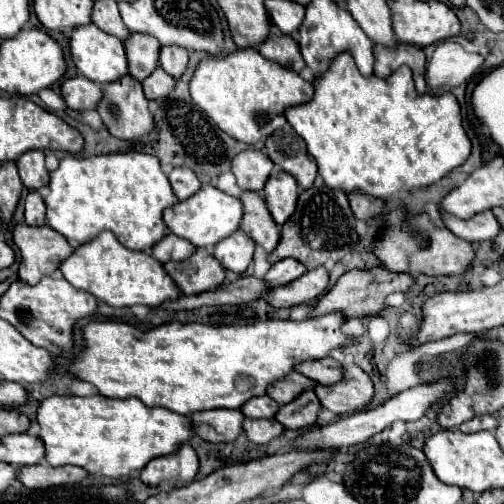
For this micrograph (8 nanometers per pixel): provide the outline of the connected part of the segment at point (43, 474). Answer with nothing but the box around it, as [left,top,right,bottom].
[16,464,84,488]

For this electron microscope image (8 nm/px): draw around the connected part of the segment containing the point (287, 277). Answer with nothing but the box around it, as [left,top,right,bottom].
[264,258,306,286]

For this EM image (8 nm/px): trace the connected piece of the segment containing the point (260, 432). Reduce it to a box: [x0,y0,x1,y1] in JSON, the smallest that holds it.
[244,418,282,444]

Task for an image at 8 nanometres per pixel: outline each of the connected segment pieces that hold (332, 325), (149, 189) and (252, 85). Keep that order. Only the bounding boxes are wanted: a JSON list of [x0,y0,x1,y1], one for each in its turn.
[[68,314,350,416],[44,152,178,250],[190,48,314,144]]

